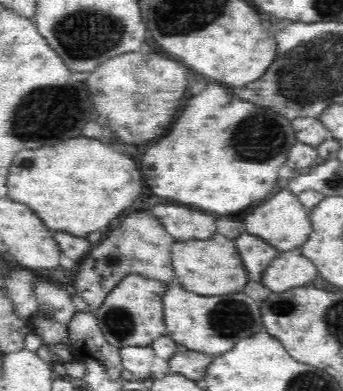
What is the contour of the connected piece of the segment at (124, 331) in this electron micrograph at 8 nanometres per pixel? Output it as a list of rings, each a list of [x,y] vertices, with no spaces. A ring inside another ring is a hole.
[[[136,273],[125,274],[116,283],[116,286],[113,286],[113,289],[106,294],[98,309],[91,311],[91,315],[96,319],[98,328],[104,334],[104,338],[112,346],[118,348],[122,345],[149,345],[151,340],[154,340],[157,336],[167,334],[161,298],[168,289],[168,282],[166,281],[151,279]]]

